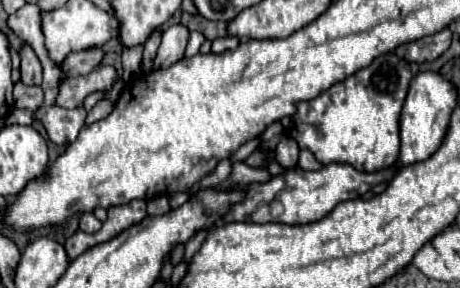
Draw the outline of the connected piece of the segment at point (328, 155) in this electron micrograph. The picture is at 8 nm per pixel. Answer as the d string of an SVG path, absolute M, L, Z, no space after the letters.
M393 52L383 54L375 58L367 68L355 72L343 82L333 84L321 96L307 100L307 102L299 102L295 118L293 118L291 136L297 140L299 148L311 150L313 156L321 164L343 162L363 172L375 172L375 170L389 168L399 158L399 116L401 116L401 108L403 108L411 78L413 78L411 66L405 60L399 60Z

